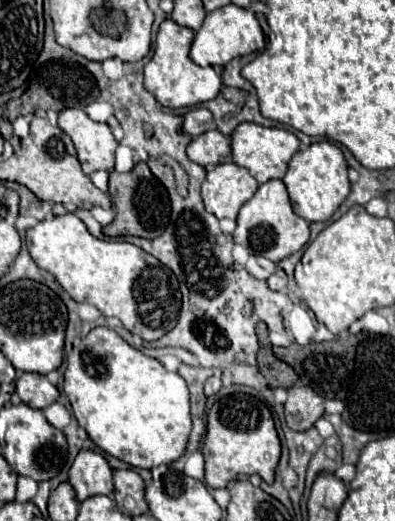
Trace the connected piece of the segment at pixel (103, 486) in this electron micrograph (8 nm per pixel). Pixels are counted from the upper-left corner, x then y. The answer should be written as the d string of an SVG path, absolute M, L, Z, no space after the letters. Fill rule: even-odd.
M80 450L70 472L68 482L72 484L76 498L82 502L96 494L112 496L112 468L106 458L94 450Z

